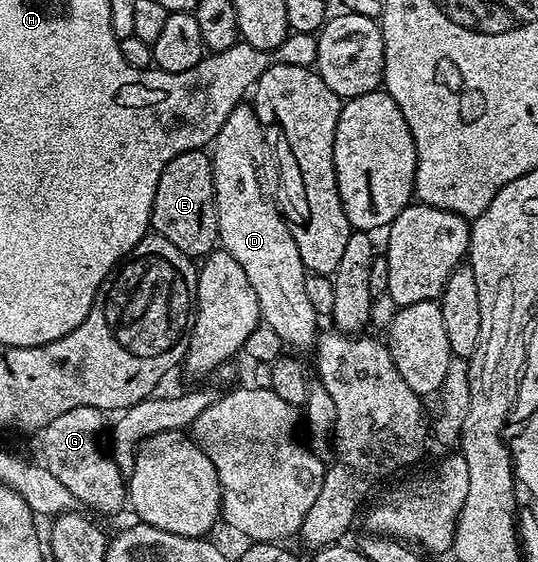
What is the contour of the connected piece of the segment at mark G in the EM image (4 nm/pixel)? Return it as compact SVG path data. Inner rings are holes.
M70 408L38 432L42 465L76 497L77 503L96 514L116 514L128 501L126 476L111 453L100 447L100 433L105 433L105 411L94 408Z

